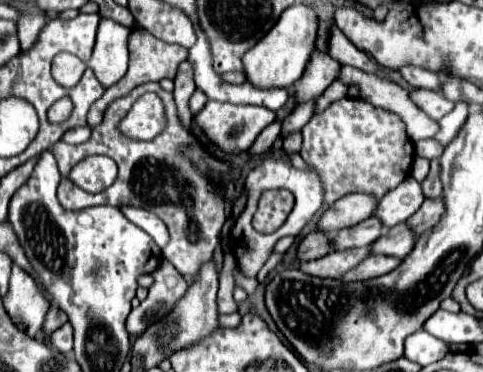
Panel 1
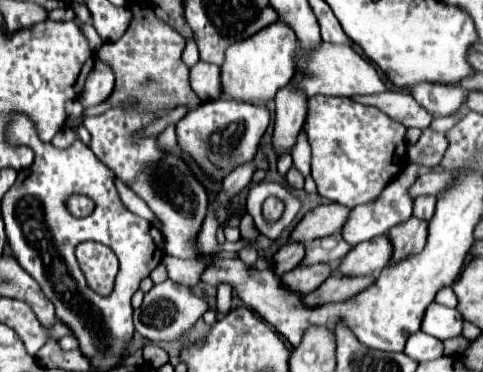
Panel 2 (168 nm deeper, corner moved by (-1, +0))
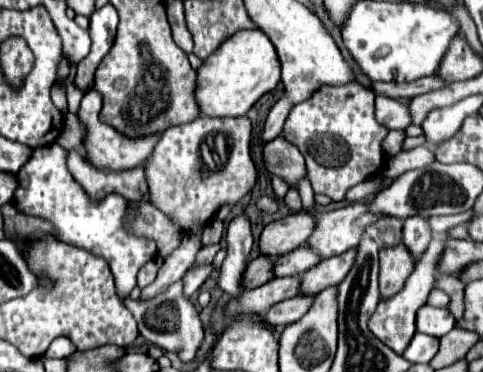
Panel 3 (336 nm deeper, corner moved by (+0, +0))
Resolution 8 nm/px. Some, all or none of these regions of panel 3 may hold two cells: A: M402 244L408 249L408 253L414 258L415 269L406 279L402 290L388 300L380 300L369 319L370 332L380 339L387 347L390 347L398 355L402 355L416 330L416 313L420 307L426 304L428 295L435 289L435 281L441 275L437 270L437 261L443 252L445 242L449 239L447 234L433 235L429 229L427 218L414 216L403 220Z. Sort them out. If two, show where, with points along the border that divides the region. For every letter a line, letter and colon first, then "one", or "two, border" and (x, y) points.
A: two, border (433, 235), (425, 250), (415, 265)

